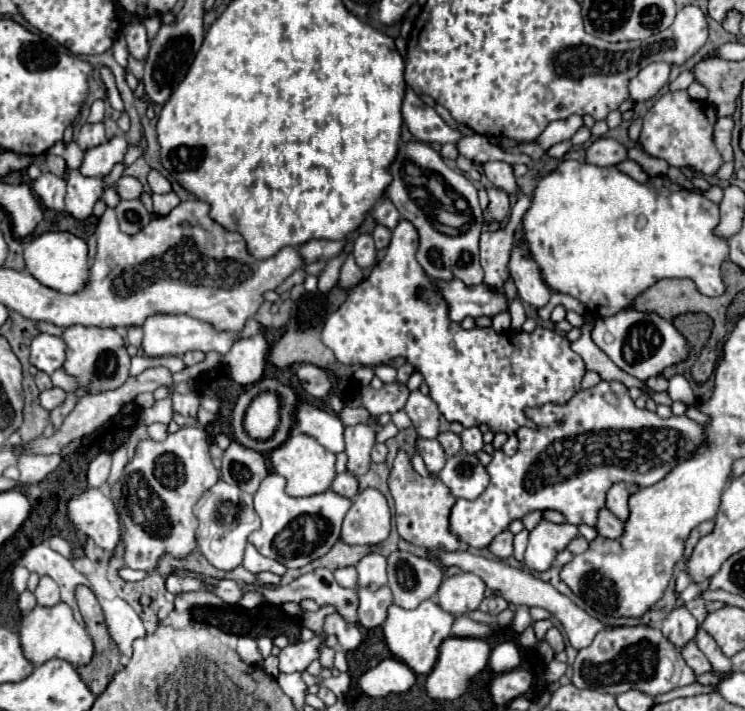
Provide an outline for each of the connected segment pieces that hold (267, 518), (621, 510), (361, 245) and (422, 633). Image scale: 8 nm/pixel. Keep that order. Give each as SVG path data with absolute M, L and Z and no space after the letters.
M271 472L261 482L253 500L255 500L255 512L261 518L261 528L249 536L249 544L253 544L263 556L279 560L287 568L303 568L309 562L325 556L331 550L331 546L339 540L341 522L351 506L351 500L341 498L331 490L307 498L287 496L285 478L281 478L275 472Z
M627 482L613 484L609 488L609 492L607 492L607 506L609 506L609 510L613 510L613 514L617 514L617 518L625 520L629 516L627 498L629 498L629 494L633 494L637 490L639 490L637 484L627 484Z
M361 234L361 236L357 236L355 246L353 246L353 256L355 256L355 262L357 262L359 268L369 268L371 264L375 264L377 252L375 252L371 234Z
M425 600L415 610L401 610L399 606L389 606L387 620L383 624L383 634L385 634L385 642L389 650L401 662L409 664L409 668L415 674L429 674L437 662L441 642L451 636L451 624L453 624L451 614L445 614L437 606L437 602Z

